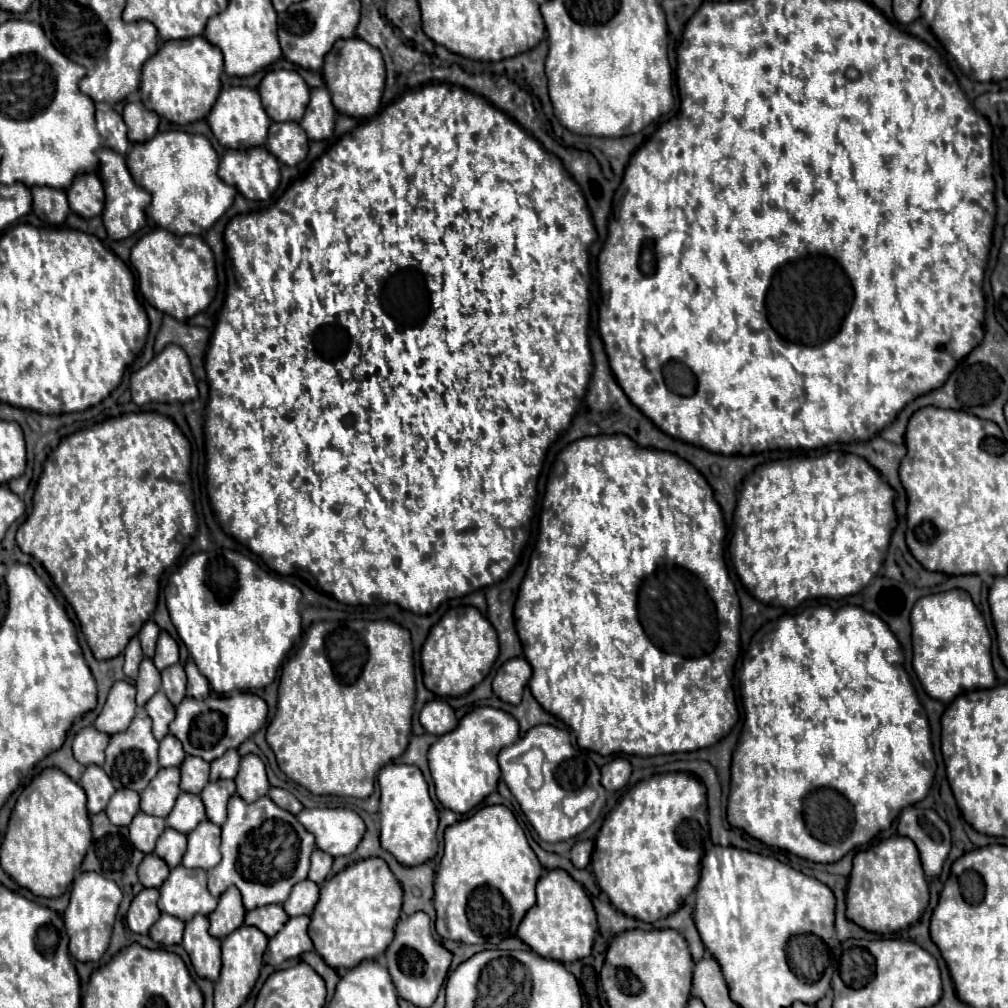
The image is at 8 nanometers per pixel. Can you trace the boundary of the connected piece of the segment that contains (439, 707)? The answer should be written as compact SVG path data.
M434 699L422 707L420 723L428 733L444 735L456 727L458 719L454 715L454 709L444 699Z

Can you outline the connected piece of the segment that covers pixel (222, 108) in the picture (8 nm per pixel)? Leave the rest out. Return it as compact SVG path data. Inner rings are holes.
M242 85L222 89L206 121L214 137L220 141L220 145L228 149L248 149L248 145L264 145L268 127L270 127L270 117L264 113L258 91L250 87L242 87Z

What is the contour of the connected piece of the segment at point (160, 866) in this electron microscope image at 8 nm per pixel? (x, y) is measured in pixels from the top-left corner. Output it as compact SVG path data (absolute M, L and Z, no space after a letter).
M148 853L138 867L138 877L144 887L160 889L160 885L166 881L168 873L170 873L170 867L166 865L164 859L156 857L156 853Z

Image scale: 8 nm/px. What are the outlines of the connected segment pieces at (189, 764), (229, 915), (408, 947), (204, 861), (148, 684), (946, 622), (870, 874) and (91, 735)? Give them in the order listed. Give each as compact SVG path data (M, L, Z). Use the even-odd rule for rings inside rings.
M186 755L180 769L182 769L182 781L180 781L182 791L200 793L204 789L204 785L208 783L210 765L206 761L200 761L200 757L188 757Z
M228 887L218 899L218 907L208 915L212 937L222 939L222 935L228 935L238 929L244 921L244 915L246 909L240 891L236 887Z
M412 913L398 921L396 935L386 949L386 961L398 995L418 1007L430 1007L448 975L452 953L432 937L430 917L426 913Z
M204 819L192 833L188 833L188 849L182 857L184 867L212 869L220 863L220 827Z
M144 657L140 663L140 671L134 679L136 685L136 703L138 707L142 707L158 689L160 689L160 671L156 669L156 665L152 665L150 657Z
M950 589L920 597L910 615L914 671L932 699L950 703L968 689L988 689L996 685L990 657L990 633L984 617L964 589Z
M894 835L856 853L846 889L846 917L862 929L882 935L906 929L920 919L929 899L918 849L908 837Z
M92 725L80 729L72 743L76 761L80 761L82 765L102 765L108 739L110 739L108 733L100 733Z

